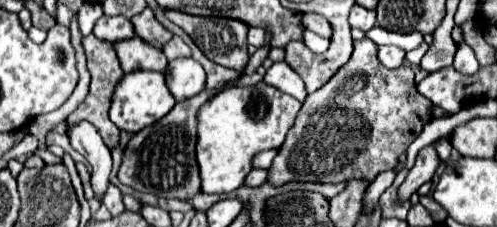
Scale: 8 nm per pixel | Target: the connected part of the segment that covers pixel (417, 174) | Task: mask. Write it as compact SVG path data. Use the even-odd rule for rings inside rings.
M432 143L432 145L424 147L424 149L418 153L416 165L410 169L406 181L404 181L404 183L400 185L400 189L398 189L398 201L400 201L400 203L410 201L412 195L414 195L424 183L428 183L428 181L434 177L438 165L440 165L440 159L438 159L436 147L434 147L434 143Z

